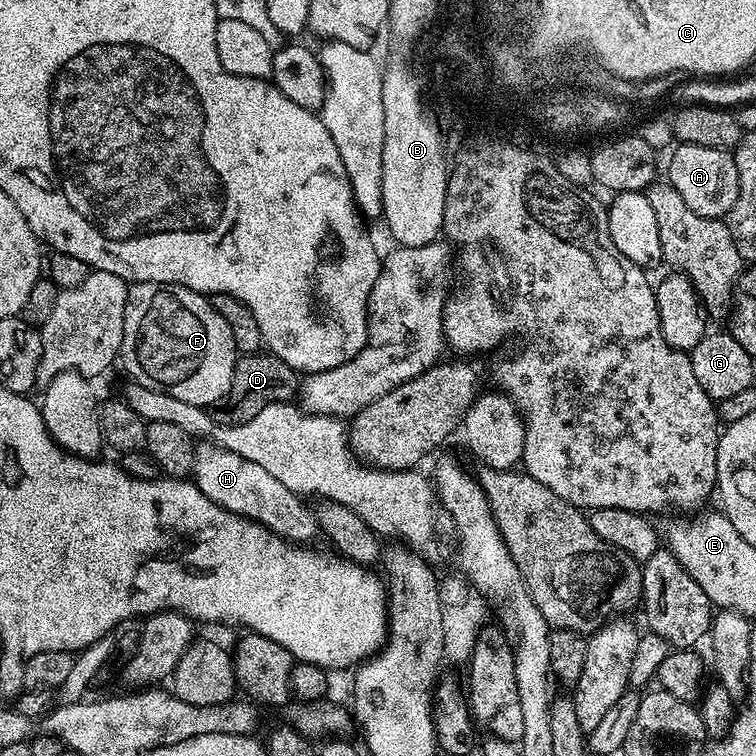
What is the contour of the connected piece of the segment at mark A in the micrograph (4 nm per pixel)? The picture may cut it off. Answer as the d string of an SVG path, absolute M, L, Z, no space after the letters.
M677 143L670 154L666 180L674 186L674 190L678 190L678 194L682 194L686 206L690 206L694 214L702 214L706 218L727 217L740 196L735 155L727 148L681 143Z

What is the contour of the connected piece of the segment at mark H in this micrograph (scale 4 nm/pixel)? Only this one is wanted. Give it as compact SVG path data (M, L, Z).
M211 442L197 443L190 476L198 490L210 498L210 502L219 508L245 516L255 524L266 526L284 540L307 545L318 536L316 518L313 511L304 505L307 503L295 492L286 490L286 486L282 486L282 482L278 482L278 478L273 478L268 471L262 470L262 466L246 462L246 458L240 454L234 454Z

